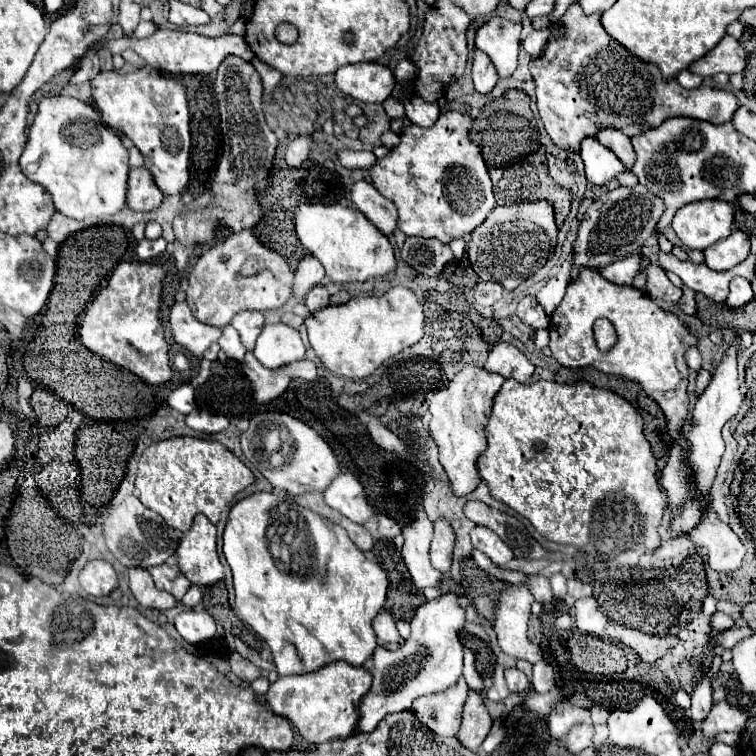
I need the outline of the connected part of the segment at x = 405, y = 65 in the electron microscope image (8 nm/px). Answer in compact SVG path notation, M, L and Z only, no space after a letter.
M404 59L396 65L394 76L398 82L407 82L415 76L417 71L417 68L408 59Z

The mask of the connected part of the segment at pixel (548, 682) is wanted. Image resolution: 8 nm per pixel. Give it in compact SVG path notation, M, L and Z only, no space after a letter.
M538 662L534 664L534 678L532 678L534 690L536 692L548 692L554 684L554 672L548 662Z

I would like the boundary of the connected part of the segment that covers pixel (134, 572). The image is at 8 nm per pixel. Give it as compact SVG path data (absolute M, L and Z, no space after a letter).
M130 568L130 590L132 590L134 598L146 608L168 610L168 608L182 604L170 592L158 590L152 582L150 572L144 570L144 568Z

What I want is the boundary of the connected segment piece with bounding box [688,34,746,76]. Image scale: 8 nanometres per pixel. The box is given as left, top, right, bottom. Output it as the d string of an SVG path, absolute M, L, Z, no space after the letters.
M726 34L710 50L710 54L706 54L698 62L694 62L688 70L694 74L700 74L700 76L714 76L718 72L726 72L726 74L742 72L744 66L746 66L746 52L742 50L742 46L738 44L736 38Z

